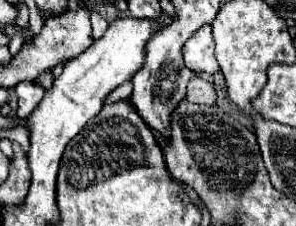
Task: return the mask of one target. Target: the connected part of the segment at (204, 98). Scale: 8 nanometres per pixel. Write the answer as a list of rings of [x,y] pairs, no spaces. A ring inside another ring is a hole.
[[[192,76],[192,80],[188,82],[188,96],[186,96],[188,102],[194,102],[194,104],[208,104],[208,106],[214,106],[216,104],[216,92],[214,92],[214,86],[198,76]]]

